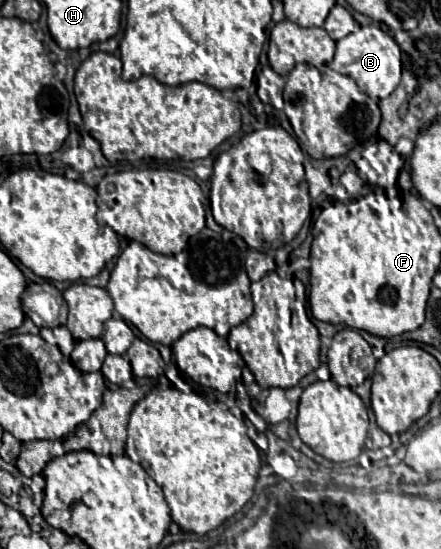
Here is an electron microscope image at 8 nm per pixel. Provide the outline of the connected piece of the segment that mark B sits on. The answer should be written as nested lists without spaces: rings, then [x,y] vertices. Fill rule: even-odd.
[[[369,24],[369,26],[359,28],[357,32],[351,32],[345,38],[337,40],[337,50],[335,50],[331,68],[339,74],[351,76],[357,82],[357,86],[365,94],[369,94],[373,100],[381,100],[381,98],[387,98],[401,82],[403,69],[401,50],[387,32],[383,32],[375,24]]]

